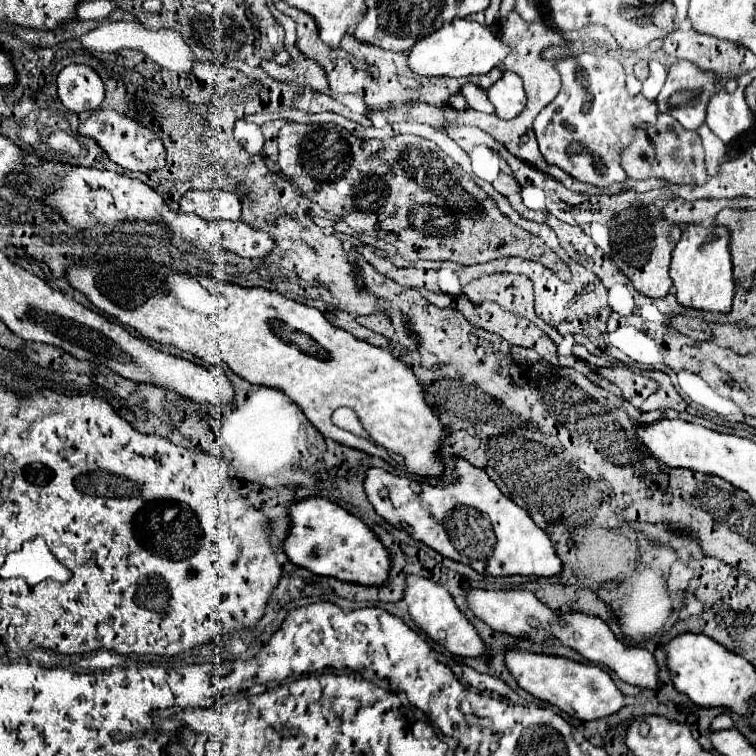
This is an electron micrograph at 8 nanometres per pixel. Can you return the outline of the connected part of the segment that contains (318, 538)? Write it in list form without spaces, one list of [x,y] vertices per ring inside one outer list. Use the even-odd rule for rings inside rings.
[[[322,496],[304,498],[288,506],[290,528],[282,544],[288,560],[320,576],[334,576],[344,582],[380,586],[386,584],[390,556],[374,532],[356,516]]]

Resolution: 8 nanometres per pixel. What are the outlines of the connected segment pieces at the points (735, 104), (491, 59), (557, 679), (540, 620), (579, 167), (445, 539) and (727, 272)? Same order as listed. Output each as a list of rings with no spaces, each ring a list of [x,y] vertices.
[[[748,76],[738,78],[734,92],[726,90],[726,80],[718,82],[716,92],[708,102],[706,124],[726,144],[752,126],[752,110],[748,108],[744,96],[744,90],[750,80],[752,78]]]
[[[456,18],[450,24],[444,24],[438,32],[422,38],[414,48],[410,48],[410,70],[420,76],[452,76],[466,78],[472,74],[488,74],[492,68],[502,64],[502,60],[512,52],[500,38],[492,34],[488,26],[482,26],[468,18]]]
[[[508,648],[504,652],[506,668],[514,676],[520,688],[524,688],[534,698],[546,700],[554,706],[558,706],[562,712],[578,718],[578,720],[594,720],[608,716],[624,706],[624,698],[608,672],[600,666],[586,666],[582,662],[564,658],[564,656],[552,656],[552,654],[536,654],[530,650],[520,648]]]
[[[468,590],[466,592],[466,604],[468,608],[474,612],[476,618],[480,618],[482,622],[486,622],[492,630],[498,632],[506,632],[512,636],[522,636],[522,634],[530,634],[536,642],[544,642],[550,634],[550,622],[558,616],[556,612],[548,610],[532,592],[528,590]]]
[[[582,54],[578,58],[570,58],[558,64],[558,72],[562,76],[562,90],[534,120],[534,132],[540,144],[540,152],[548,164],[554,164],[574,176],[576,180],[594,184],[594,186],[610,186],[614,182],[622,182],[626,172],[620,166],[620,150],[630,144],[634,138],[634,128],[644,126],[646,122],[654,122],[658,108],[654,102],[646,100],[642,94],[628,96],[626,92],[626,74],[620,62],[608,54]]]
[[[456,458],[456,472],[458,478],[450,486],[431,486],[426,482],[414,482],[410,478],[394,476],[380,468],[370,468],[364,478],[364,492],[368,502],[374,506],[376,514],[382,516],[388,524],[398,530],[408,532],[414,540],[430,546],[438,554],[452,558],[456,562],[468,564],[470,568],[490,570],[490,576],[508,576],[508,574],[522,574],[522,576],[554,576],[560,574],[560,560],[550,544],[548,534],[538,528],[528,512],[516,506],[510,498],[506,498],[500,488],[476,466],[470,466],[468,460]]]
[[[688,224],[678,240],[672,262],[670,262],[670,278],[674,280],[676,300],[682,306],[710,310],[710,312],[730,312],[732,296],[734,296],[734,274],[732,274],[732,256],[730,256],[730,232],[726,230],[726,238],[710,238],[714,226],[706,228],[702,224]]]

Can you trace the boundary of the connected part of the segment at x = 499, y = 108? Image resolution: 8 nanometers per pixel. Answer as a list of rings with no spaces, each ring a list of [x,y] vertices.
[[[504,72],[504,76],[488,90],[488,98],[496,108],[496,116],[510,120],[518,116],[526,106],[526,92],[522,78],[514,72]]]

